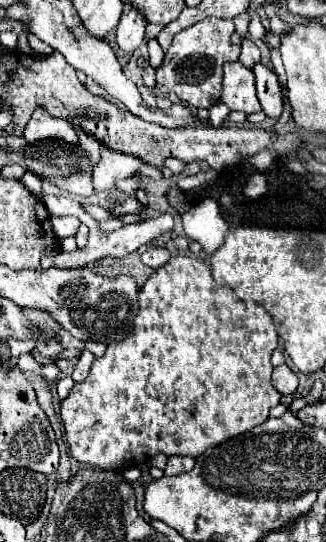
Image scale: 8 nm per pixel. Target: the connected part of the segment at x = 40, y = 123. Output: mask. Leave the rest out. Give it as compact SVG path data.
M35 108L31 120L27 122L23 138L27 142L37 142L43 138L59 138L77 144L77 134L71 128L71 124L67 120L55 120L55 116L47 116L43 108Z

